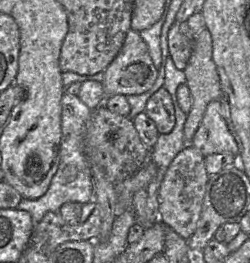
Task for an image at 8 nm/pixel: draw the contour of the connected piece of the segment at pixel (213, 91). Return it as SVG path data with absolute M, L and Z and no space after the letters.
M203 29L195 36L191 56L183 71L192 96L192 107L184 125L184 139L186 146L192 146L191 141L207 105L219 100L221 95L220 79L212 59L212 37L208 29Z

